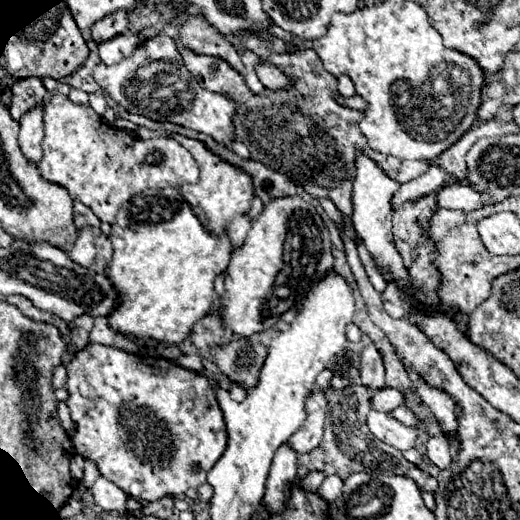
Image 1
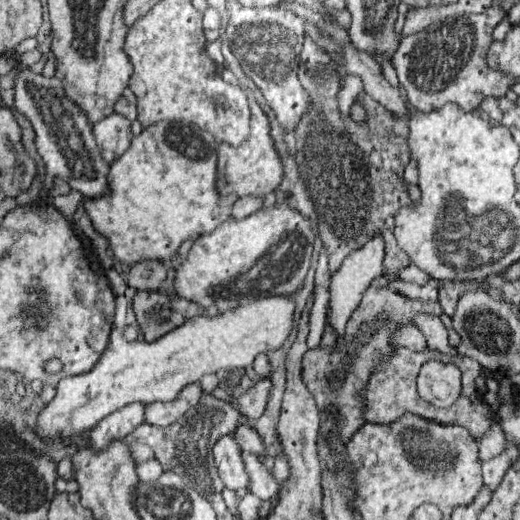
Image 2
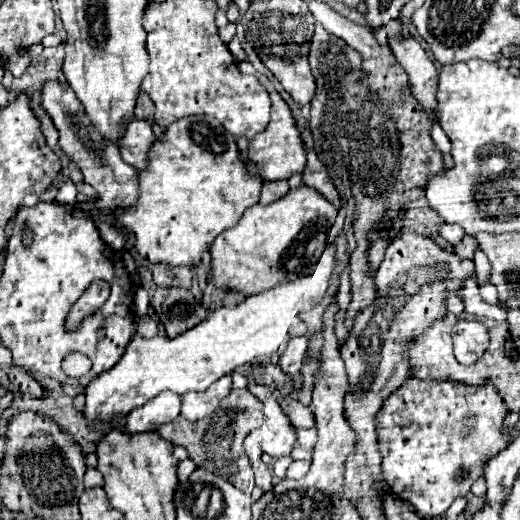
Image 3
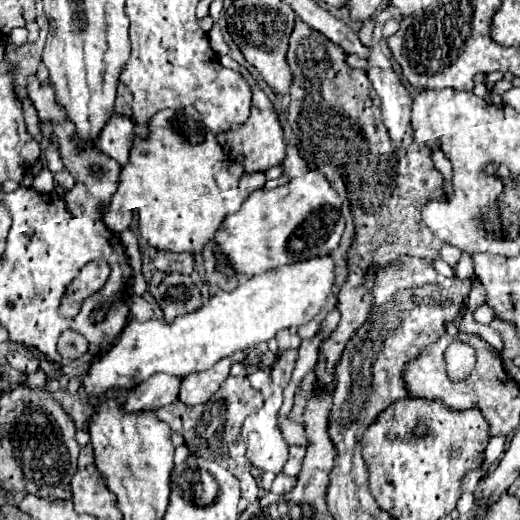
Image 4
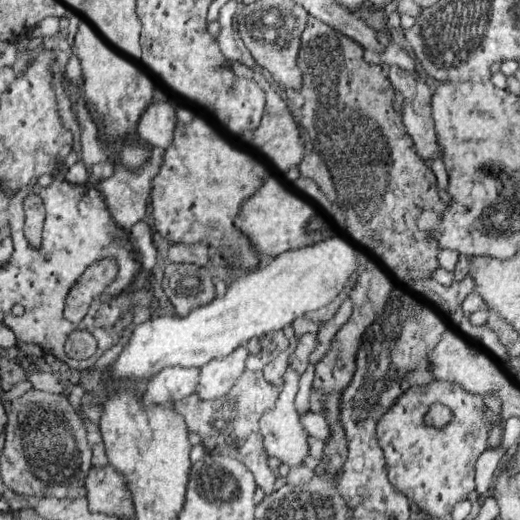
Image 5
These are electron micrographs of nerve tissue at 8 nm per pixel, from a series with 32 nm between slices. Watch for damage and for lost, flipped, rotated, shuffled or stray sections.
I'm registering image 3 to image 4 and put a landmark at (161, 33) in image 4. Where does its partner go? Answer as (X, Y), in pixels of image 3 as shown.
(180, 42)

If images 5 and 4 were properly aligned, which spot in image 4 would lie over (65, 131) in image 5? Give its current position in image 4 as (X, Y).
(33, 139)

